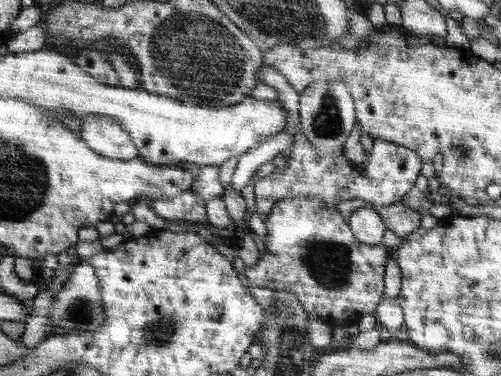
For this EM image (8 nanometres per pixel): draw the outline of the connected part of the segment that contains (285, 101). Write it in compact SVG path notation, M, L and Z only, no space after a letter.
M264 65L264 68L260 68L257 72L257 80L267 86L273 86L279 93L274 103L279 104L288 114L288 118L286 118L288 124L284 130L294 138L292 148L285 150L291 156L289 166L283 171L276 167L271 175L263 177L255 183L255 210L262 220L275 207L275 204L283 199L298 196L317 197L325 201L329 208L337 208L345 200L362 198L365 202L380 207L401 201L401 198L413 188L413 182L421 170L421 162L419 162L415 149L393 141L375 139L373 149L368 152L368 159L363 167L342 154L319 156L308 137L304 135L303 125L300 123L300 93L292 87L292 84L289 84L284 73Z

